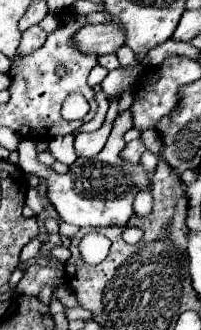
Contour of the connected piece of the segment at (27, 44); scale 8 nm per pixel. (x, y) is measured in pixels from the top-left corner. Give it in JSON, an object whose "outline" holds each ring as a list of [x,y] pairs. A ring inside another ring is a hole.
{"outline":[[[33,25],[31,29],[27,29],[27,33],[23,33],[21,37],[21,45],[19,45],[19,55],[31,55],[33,51],[37,51],[47,39],[47,33],[39,27]]]}

